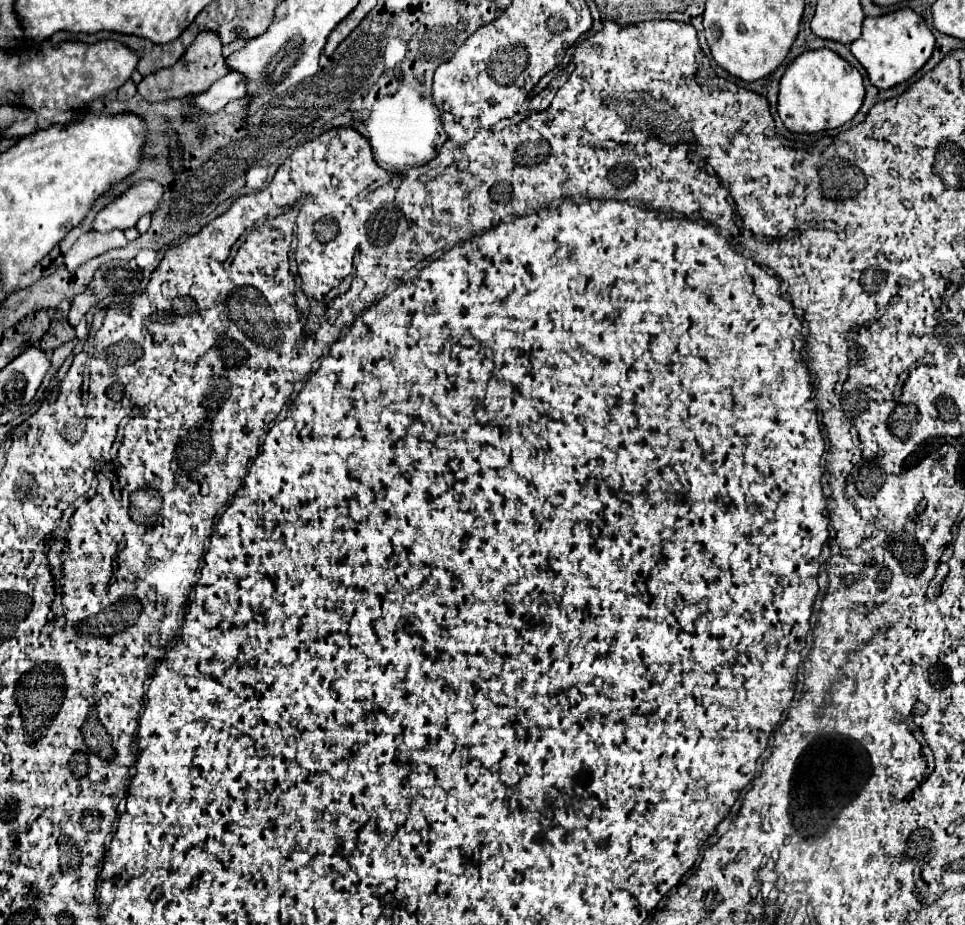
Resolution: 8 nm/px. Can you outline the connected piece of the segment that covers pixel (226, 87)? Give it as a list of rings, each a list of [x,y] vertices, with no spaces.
[[[229,72],[217,84],[213,84],[207,92],[195,96],[195,106],[207,114],[221,110],[229,100],[245,96],[245,76],[241,72]]]

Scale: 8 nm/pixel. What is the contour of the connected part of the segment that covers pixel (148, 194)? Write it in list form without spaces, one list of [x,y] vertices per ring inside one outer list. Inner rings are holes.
[[[141,180],[127,194],[103,208],[95,216],[93,228],[97,232],[111,232],[115,228],[127,230],[135,226],[141,216],[153,214],[161,206],[163,194],[165,190],[161,188],[161,184],[153,180]]]

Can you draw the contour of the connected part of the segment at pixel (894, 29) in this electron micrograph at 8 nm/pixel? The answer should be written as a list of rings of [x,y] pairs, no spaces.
[[[901,8],[877,18],[865,18],[863,36],[849,46],[851,54],[867,70],[871,84],[885,90],[909,80],[917,70],[921,70],[921,66],[931,58],[933,48],[935,38],[931,30],[927,28],[925,20],[911,8]]]

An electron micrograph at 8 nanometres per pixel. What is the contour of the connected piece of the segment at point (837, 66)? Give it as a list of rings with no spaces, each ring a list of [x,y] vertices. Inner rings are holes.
[[[829,48],[809,50],[797,56],[785,70],[779,84],[779,116],[787,130],[817,134],[847,124],[861,108],[865,96],[863,78],[857,68]]]

